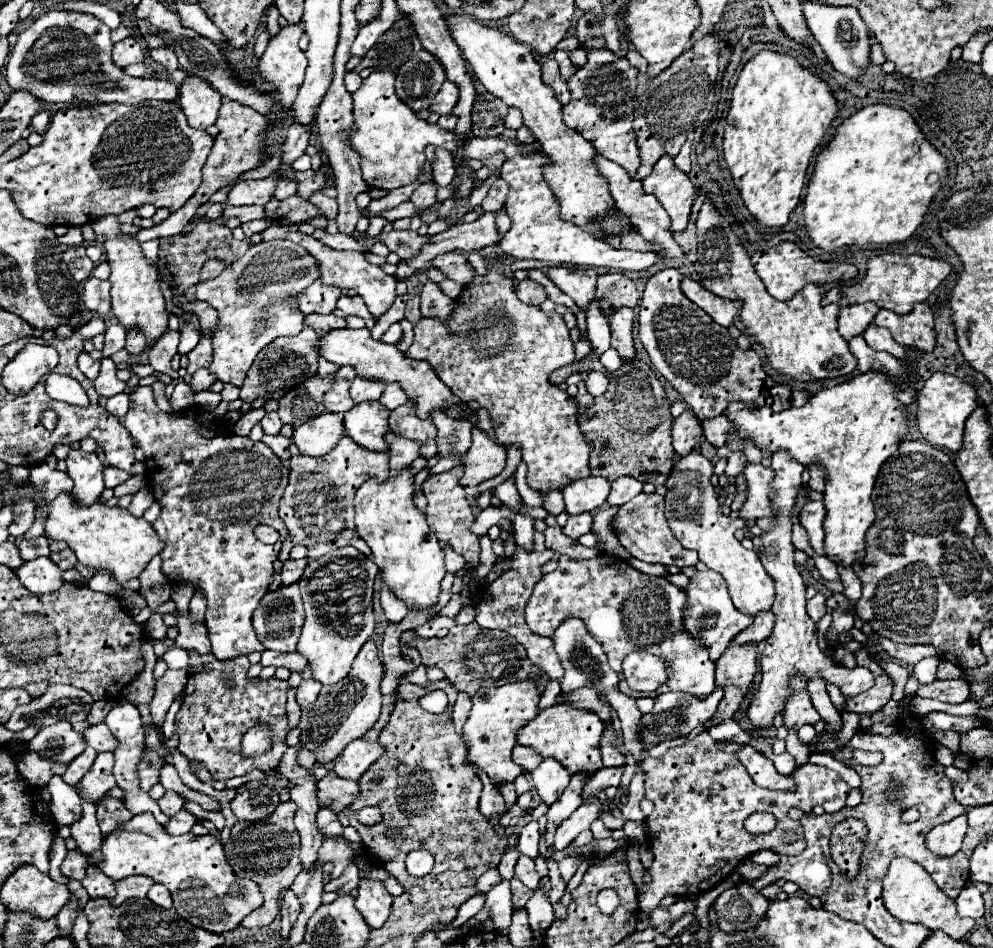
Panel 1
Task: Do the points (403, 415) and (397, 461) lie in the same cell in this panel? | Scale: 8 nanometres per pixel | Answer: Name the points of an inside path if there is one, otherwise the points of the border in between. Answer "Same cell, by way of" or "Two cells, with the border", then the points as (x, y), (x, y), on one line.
Two cells, with the border (389, 429), (393, 429), (394, 432), (406, 438), (419, 440), (421, 442), (421, 452), (419, 455)

